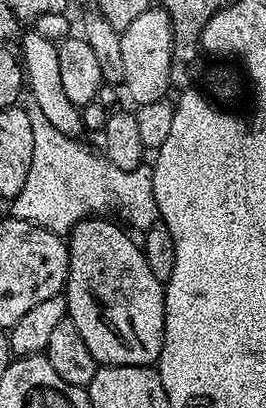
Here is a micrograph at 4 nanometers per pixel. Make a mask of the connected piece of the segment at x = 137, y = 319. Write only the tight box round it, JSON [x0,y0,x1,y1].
[67,218,164,366]

